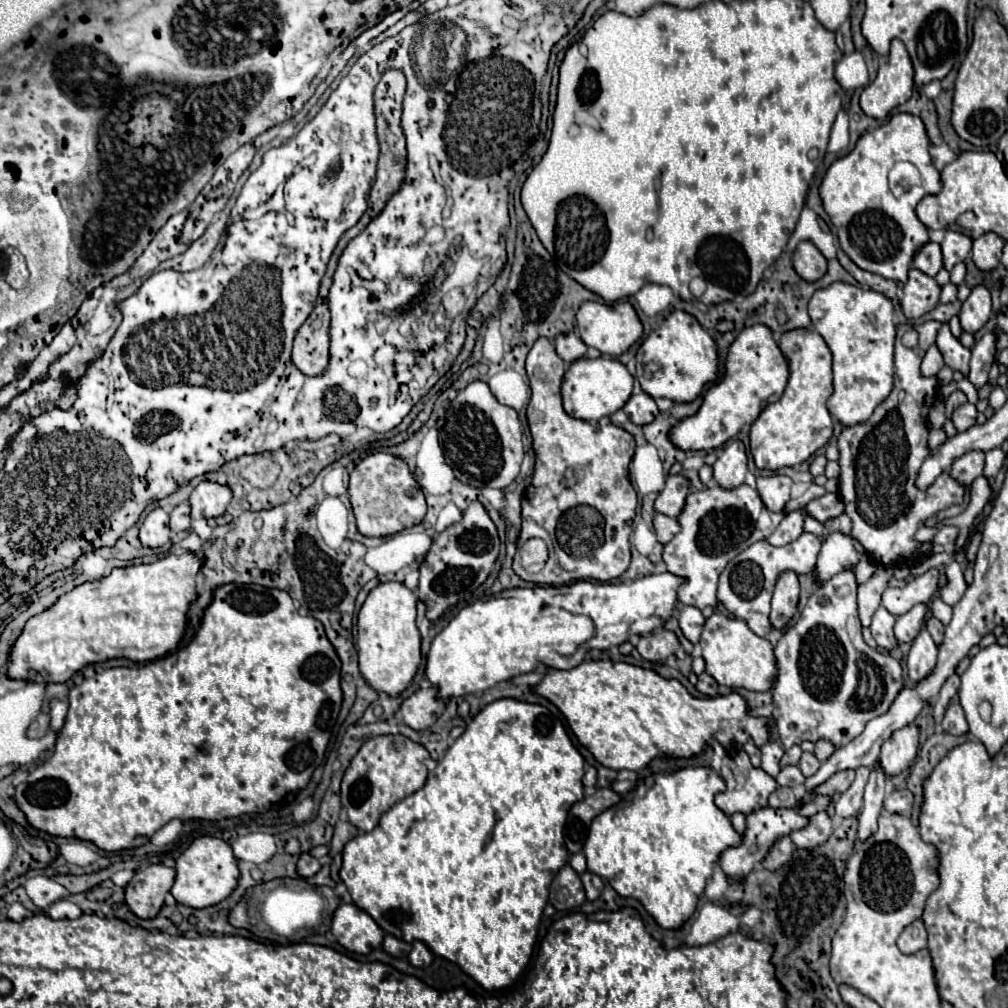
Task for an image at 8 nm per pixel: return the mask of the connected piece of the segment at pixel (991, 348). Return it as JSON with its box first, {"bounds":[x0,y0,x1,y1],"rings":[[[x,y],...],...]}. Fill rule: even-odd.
{"bounds":[967,332,995,390],"rings":[[[987,332],[979,344],[975,344],[971,348],[971,362],[969,362],[969,374],[967,374],[967,380],[977,388],[981,390],[985,384],[987,384],[987,372],[993,364],[993,358],[995,358],[995,334],[993,332]]]}

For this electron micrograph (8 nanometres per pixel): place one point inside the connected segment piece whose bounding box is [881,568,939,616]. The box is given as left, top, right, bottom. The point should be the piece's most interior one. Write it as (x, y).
(920, 590)

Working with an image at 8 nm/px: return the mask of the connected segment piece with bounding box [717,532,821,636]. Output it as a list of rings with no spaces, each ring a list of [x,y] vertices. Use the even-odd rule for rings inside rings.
[[[803,532],[799,540],[775,548],[767,540],[759,540],[741,554],[737,554],[721,572],[719,576],[719,588],[717,588],[717,598],[719,602],[727,608],[729,614],[735,618],[741,618],[747,622],[747,626],[757,634],[757,636],[767,636],[771,632],[769,624],[769,604],[771,604],[771,594],[777,578],[791,570],[795,574],[811,574],[815,580],[815,564],[817,564],[817,554],[821,550],[821,542],[817,536]]]

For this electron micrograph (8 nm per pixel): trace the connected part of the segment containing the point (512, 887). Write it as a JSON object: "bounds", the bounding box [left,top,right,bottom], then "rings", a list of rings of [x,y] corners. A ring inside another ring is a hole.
{"bounds":[341,698,585,990],"rings":[[[499,698],[487,704],[465,728],[465,732],[453,742],[453,746],[445,752],[445,756],[437,762],[437,768],[427,776],[427,782],[421,790],[413,792],[411,796],[397,802],[389,808],[379,824],[367,832],[355,836],[351,842],[345,844],[343,850],[343,868],[341,880],[347,884],[355,906],[371,914],[375,922],[391,936],[401,938],[405,942],[419,940],[423,942],[433,954],[439,954],[457,966],[463,968],[471,978],[475,978],[485,990],[501,990],[515,982],[523,968],[529,967],[530,959],[539,935],[539,925],[542,920],[549,884],[555,874],[567,864],[569,852],[563,846],[563,826],[571,806],[583,800],[583,784],[581,778],[585,774],[585,760],[579,750],[573,746],[571,738],[567,736],[559,718],[555,718],[545,706],[529,704],[515,698]]]}

